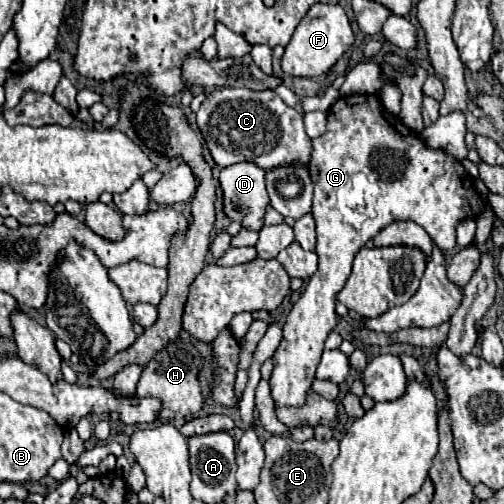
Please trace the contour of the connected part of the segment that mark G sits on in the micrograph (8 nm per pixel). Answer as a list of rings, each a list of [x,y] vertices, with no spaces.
[[[351,94],[341,96],[333,102],[327,112],[327,130],[311,142],[309,172],[315,186],[313,194],[313,216],[317,222],[317,256],[319,270],[311,276],[305,292],[299,296],[291,308],[287,322],[283,326],[283,340],[273,354],[273,374],[271,374],[271,396],[277,406],[301,406],[305,402],[307,390],[315,380],[315,370],[321,360],[321,352],[329,332],[337,324],[335,296],[345,286],[355,252],[365,246],[379,230],[383,230],[393,220],[413,220],[425,228],[425,232],[435,240],[441,250],[453,250],[457,222],[469,216],[479,216],[483,204],[473,190],[473,178],[463,170],[461,162],[443,150],[429,148],[421,136],[409,130],[397,116],[389,114],[377,94]]]

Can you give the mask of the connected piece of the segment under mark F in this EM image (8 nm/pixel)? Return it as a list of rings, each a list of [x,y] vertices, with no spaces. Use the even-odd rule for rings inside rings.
[[[313,4],[307,16],[297,26],[293,38],[285,46],[285,54],[281,58],[281,70],[287,76],[295,78],[315,78],[325,72],[343,56],[343,52],[353,44],[353,32],[345,10],[339,4]]]

